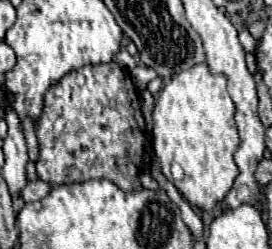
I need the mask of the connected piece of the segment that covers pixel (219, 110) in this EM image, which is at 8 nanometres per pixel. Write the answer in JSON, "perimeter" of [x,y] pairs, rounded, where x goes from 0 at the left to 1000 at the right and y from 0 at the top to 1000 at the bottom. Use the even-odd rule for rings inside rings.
{"perimeter":[[[757,253],[699,269],[640,301],[588,365],[559,454],[566,614],[596,695],[699,823],[757,847],[824,799],[875,711],[875,671],[853,631],[882,574],[860,494],[868,430],[831,365],[831,333],[838,317],[787,301]]]}

